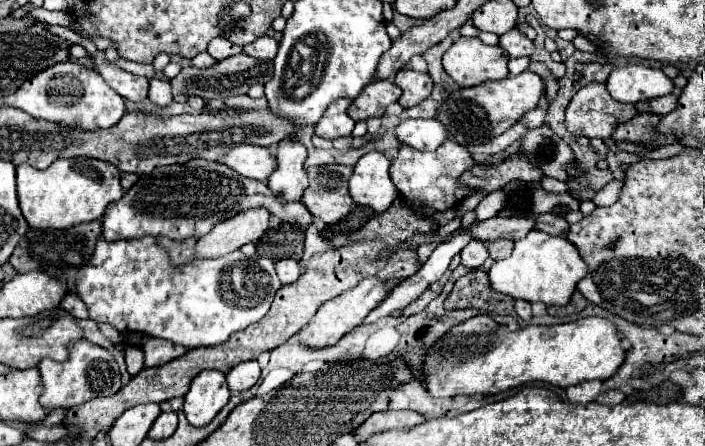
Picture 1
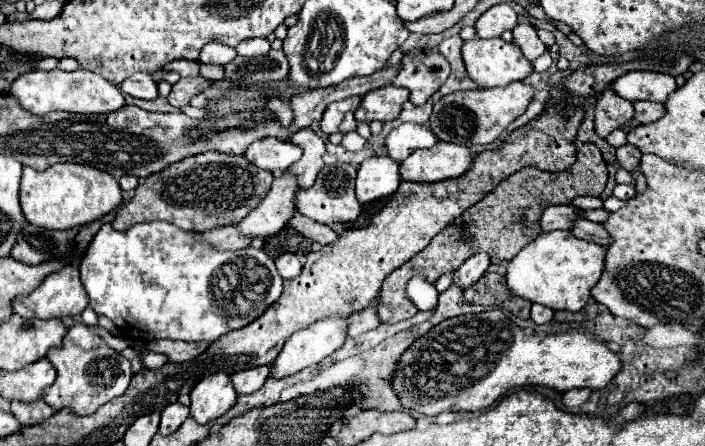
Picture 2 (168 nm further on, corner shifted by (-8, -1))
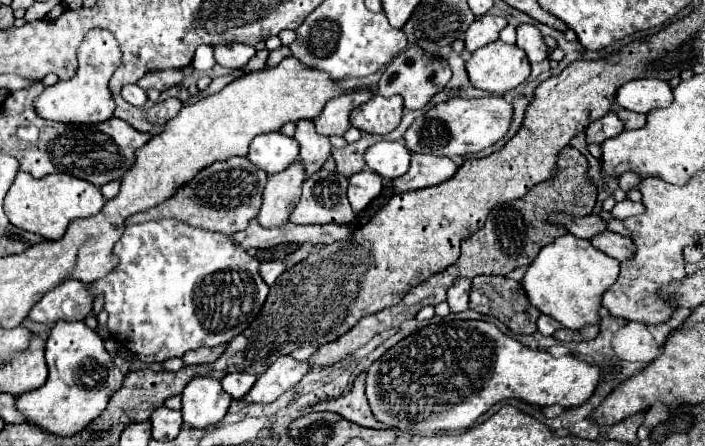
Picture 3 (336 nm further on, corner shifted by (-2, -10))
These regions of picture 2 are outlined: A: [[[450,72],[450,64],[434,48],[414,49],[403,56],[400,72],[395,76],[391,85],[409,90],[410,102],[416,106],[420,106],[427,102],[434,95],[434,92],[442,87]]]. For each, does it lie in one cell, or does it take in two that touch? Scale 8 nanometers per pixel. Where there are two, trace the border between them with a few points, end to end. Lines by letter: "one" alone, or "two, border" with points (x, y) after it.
A: one

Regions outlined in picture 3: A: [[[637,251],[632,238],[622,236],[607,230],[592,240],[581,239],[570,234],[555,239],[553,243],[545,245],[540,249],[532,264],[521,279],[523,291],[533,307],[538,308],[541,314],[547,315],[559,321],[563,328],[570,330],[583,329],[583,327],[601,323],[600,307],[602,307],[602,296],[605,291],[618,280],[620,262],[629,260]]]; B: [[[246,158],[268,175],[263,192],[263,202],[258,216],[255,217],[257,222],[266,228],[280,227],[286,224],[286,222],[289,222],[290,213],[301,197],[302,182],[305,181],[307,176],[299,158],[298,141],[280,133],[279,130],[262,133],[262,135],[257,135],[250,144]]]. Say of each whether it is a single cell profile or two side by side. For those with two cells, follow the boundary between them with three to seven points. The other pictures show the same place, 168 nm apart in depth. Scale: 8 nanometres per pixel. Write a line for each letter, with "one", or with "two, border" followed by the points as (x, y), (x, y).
A: two, border (591, 240), (595, 246), (608, 255), (613, 256), (619, 262)
B: two, border (298, 158), (282, 170), (268, 175)

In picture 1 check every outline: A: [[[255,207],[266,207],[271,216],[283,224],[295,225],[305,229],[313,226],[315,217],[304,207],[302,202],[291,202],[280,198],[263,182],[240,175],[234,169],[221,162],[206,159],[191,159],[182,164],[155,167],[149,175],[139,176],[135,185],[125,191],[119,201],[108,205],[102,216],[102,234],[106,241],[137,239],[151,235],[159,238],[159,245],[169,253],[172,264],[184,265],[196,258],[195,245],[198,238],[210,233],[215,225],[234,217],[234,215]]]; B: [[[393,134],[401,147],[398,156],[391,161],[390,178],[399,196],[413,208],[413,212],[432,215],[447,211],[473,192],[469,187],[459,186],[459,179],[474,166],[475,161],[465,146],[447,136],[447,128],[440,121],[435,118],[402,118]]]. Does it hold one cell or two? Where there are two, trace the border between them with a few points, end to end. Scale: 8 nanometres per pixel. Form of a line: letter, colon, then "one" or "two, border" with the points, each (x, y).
A: two, border (158, 237), (168, 236), (172, 239), (182, 239), (188, 236), (195, 236), (197, 238)
B: two, border (448, 137), (433, 150), (420, 150), (408, 147), (405, 144), (401, 145)

